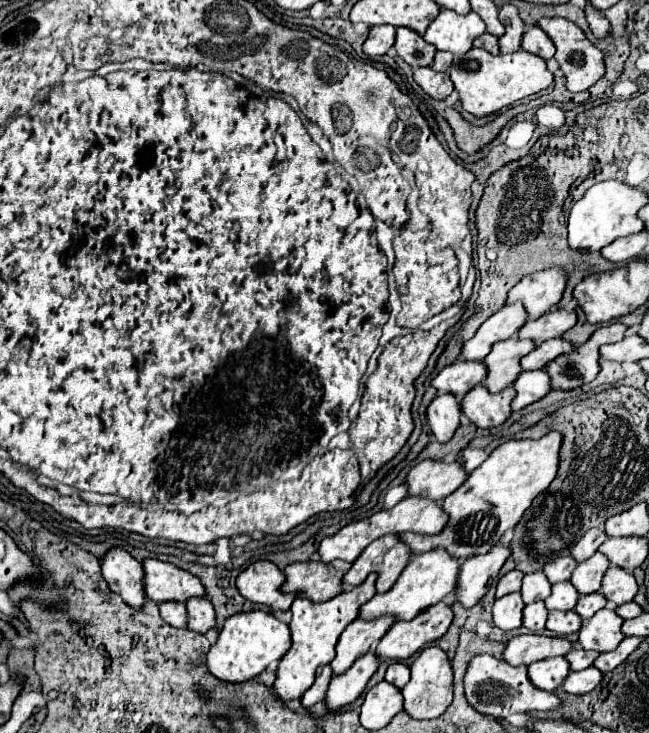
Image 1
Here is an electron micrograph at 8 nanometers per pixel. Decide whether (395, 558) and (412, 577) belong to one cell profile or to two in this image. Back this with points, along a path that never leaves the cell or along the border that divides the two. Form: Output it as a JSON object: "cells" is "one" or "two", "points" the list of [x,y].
{"cells":"two","points":[[377,594],[390,592],[390,589],[400,578],[400,575],[405,571],[413,555]]}

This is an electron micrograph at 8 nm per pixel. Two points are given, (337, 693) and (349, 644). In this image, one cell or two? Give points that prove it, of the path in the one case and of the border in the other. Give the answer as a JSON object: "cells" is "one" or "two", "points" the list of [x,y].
{"cells":"two","points":[[333,675],[344,673],[346,669],[352,666],[354,661],[358,660],[358,657],[361,657],[374,647]]}

